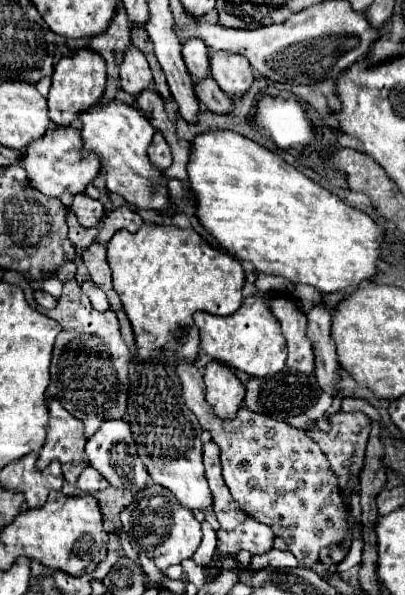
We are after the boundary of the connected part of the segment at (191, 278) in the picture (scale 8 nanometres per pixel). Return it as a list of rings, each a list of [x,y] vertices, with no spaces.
[[[144,224],[136,234],[128,234],[128,230],[118,230],[106,248],[108,248],[108,266],[112,270],[114,290],[118,292],[124,310],[132,322],[138,346],[136,358],[132,360],[130,392],[128,392],[128,416],[134,440],[138,444],[138,456],[148,468],[150,478],[156,484],[166,486],[176,496],[180,506],[192,512],[206,512],[208,508],[212,508],[212,492],[204,478],[204,466],[202,466],[202,440],[200,440],[202,428],[180,396],[180,380],[174,374],[174,364],[178,358],[188,358],[188,360],[198,358],[200,348],[198,348],[198,328],[192,320],[194,312],[202,310],[218,316],[230,316],[240,308],[246,272],[236,256],[222,252],[220,248],[214,248],[194,228]]]

